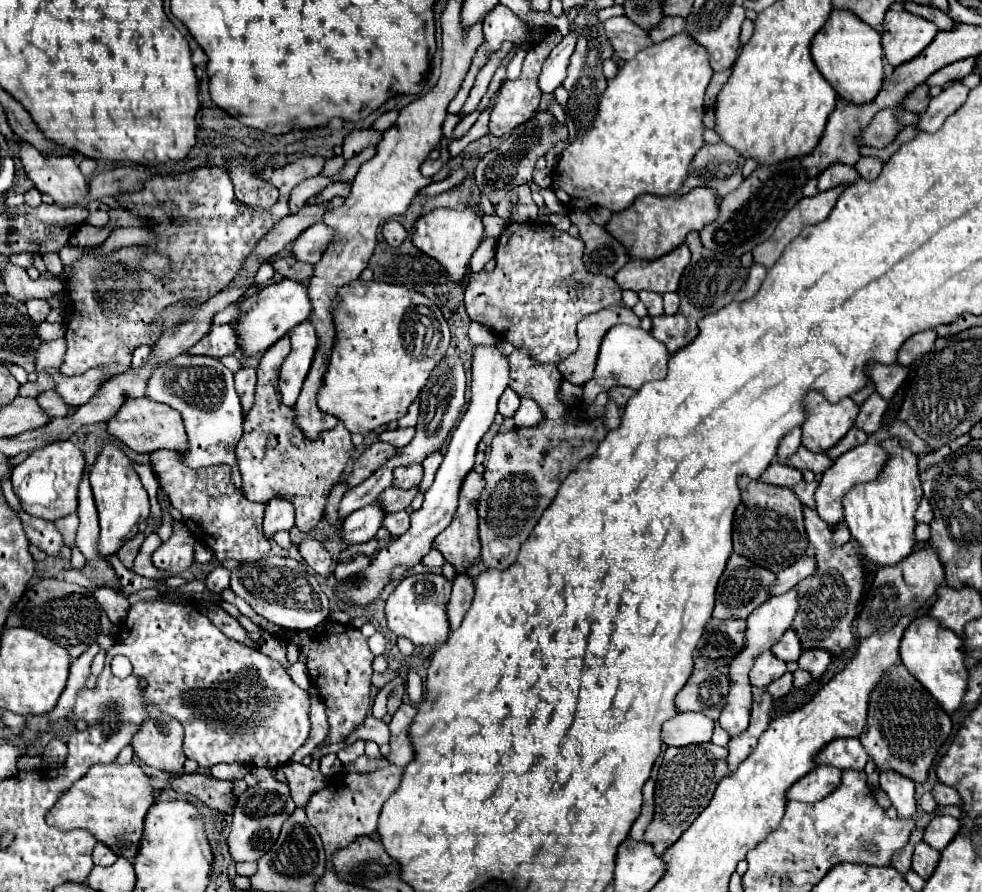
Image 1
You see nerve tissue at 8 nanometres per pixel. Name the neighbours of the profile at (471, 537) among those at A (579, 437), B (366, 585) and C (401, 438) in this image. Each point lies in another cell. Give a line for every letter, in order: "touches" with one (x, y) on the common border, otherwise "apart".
A: touches (477, 514)
B: touches (455, 510)
C: apart

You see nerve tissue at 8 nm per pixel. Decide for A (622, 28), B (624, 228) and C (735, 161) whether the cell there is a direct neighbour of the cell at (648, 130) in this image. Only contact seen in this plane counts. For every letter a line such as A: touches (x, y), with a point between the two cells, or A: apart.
A: touches (639, 52)
B: touches (640, 195)
C: touches (690, 163)

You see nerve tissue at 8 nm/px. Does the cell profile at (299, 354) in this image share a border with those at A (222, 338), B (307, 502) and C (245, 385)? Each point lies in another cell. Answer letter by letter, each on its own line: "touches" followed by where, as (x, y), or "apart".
A: apart
B: touches (279, 374)
C: apart

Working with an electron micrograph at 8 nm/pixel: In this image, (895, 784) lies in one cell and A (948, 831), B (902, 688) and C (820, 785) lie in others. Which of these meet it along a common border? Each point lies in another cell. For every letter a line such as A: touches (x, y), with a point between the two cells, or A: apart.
A: apart
B: touches (899, 773)
C: apart

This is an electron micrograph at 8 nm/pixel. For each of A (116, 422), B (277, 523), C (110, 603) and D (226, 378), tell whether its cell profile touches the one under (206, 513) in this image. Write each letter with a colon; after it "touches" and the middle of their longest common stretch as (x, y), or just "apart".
A: touches (167, 449)
B: touches (262, 524)
C: apart
D: touches (203, 466)

